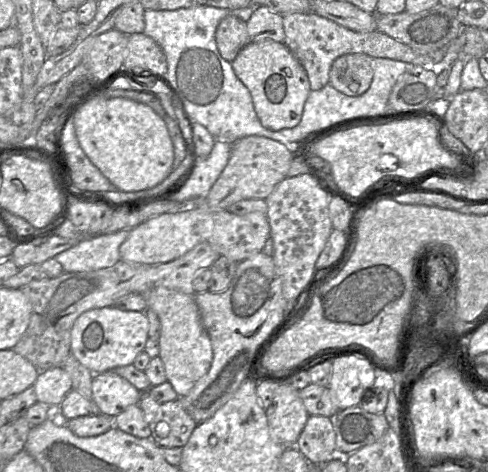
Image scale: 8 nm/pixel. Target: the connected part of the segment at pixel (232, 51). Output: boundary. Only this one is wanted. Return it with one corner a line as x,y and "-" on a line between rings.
235,16
223,18
215,31
215,43
220,55
232,62
239,51
249,43
246,22

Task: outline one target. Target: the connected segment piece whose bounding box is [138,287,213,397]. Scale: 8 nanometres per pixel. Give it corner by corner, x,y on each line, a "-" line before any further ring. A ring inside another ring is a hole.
165,287
138,294
144,296
147,308
154,310
160,319
159,357
163,361
167,381
179,397
186,396
195,383
208,372
213,361
211,339
202,324
195,297

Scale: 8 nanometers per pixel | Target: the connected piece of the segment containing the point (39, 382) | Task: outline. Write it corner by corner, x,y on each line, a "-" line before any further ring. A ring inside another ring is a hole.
54,367
40,371
33,386
38,402
55,407
72,390
72,379
62,367

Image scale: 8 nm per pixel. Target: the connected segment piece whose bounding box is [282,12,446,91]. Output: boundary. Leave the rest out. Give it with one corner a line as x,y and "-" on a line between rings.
314,12
292,13
283,16
284,44
303,66
309,80
310,91
320,90
329,83
332,63
350,53
363,53
372,58
388,58
412,65
437,68
442,65
446,47
433,52
417,52
410,46
379,31
356,32
345,28

